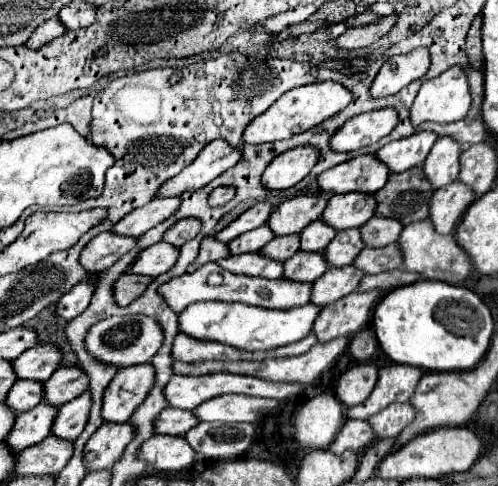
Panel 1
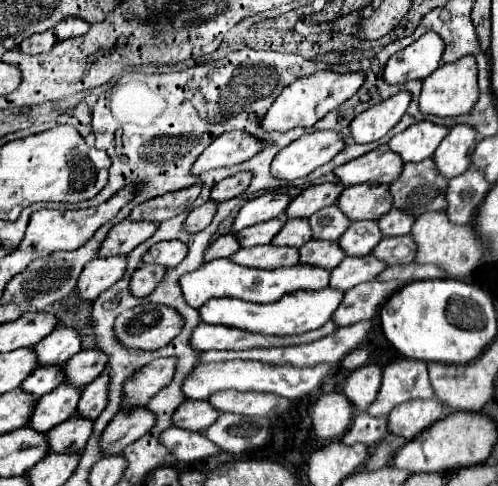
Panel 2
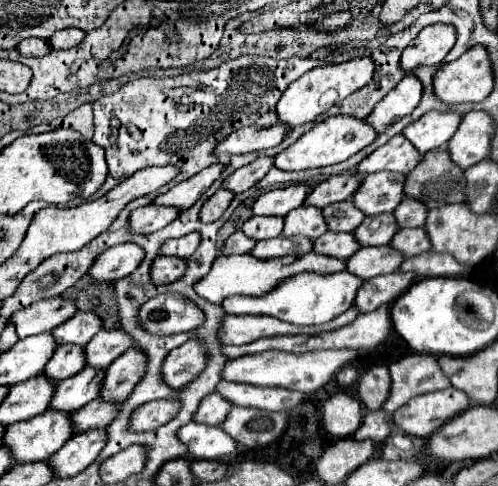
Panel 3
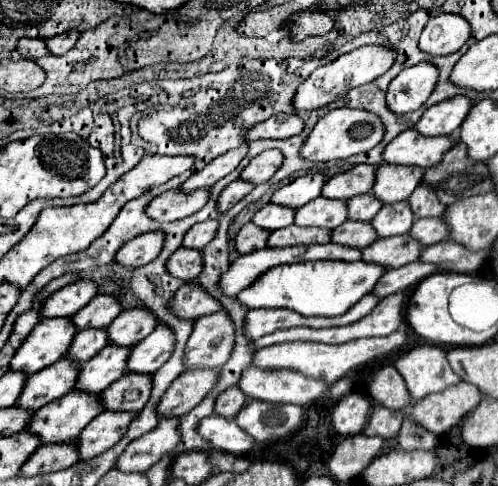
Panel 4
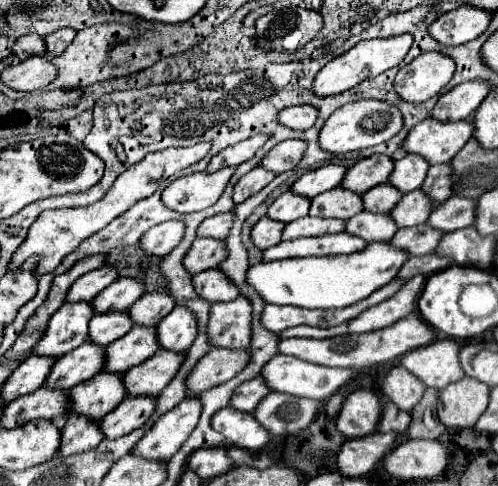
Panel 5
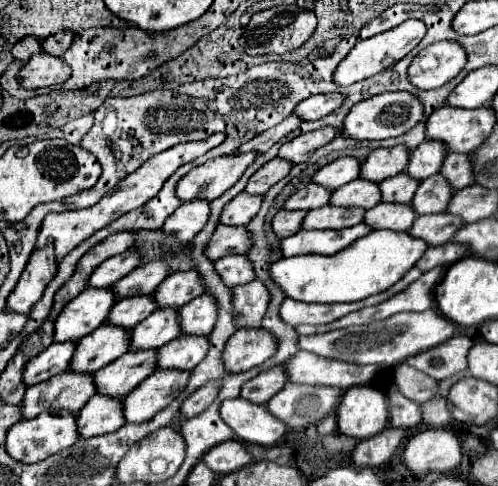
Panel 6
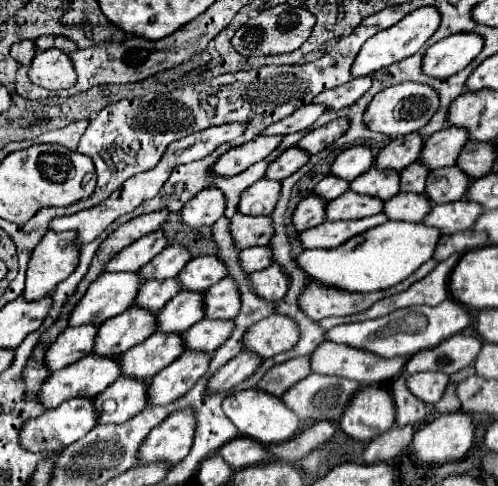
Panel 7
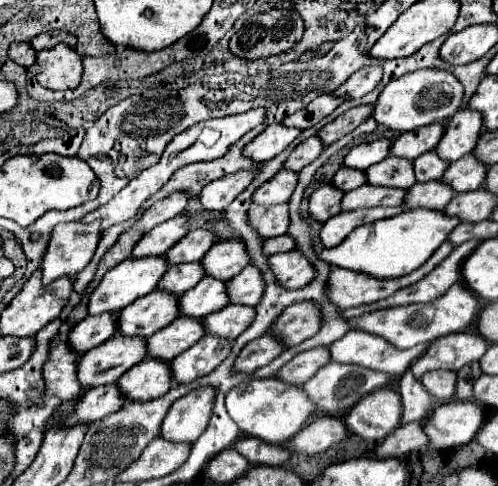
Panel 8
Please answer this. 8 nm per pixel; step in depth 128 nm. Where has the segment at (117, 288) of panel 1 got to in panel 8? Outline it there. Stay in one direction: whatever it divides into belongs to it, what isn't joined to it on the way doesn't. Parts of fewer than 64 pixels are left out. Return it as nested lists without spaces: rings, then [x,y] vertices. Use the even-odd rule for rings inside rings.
[[[252,204],[248,208],[248,222],[252,228],[256,228],[258,236],[262,240],[272,236],[282,236],[288,230],[288,204],[276,204],[276,206],[258,206]]]

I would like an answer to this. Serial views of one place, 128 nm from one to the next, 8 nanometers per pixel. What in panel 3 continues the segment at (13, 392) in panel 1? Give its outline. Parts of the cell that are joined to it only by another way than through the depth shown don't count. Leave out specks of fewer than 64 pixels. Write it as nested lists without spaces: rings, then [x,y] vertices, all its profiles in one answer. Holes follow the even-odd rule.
[[[60,346],[46,364],[44,376],[50,378],[52,382],[60,382],[64,378],[70,378],[72,374],[78,374],[84,366],[86,364],[82,346]]]

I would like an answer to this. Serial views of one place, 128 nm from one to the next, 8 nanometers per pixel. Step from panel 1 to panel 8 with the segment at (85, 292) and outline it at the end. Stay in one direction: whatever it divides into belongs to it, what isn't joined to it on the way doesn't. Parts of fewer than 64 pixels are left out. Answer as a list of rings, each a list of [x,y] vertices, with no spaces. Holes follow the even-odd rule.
[[[242,170],[206,184],[202,188],[202,194],[198,196],[202,210],[224,212],[230,206],[230,202],[252,182],[252,178],[254,178],[254,170],[248,170],[248,172]]]

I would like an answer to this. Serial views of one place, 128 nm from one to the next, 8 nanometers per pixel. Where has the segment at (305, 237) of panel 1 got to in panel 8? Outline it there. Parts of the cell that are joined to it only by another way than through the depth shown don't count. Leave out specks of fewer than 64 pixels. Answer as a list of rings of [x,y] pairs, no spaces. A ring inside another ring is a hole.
[[[426,152],[414,160],[414,172],[416,182],[428,182],[428,180],[440,180],[444,170],[448,168],[448,162],[440,160],[436,152]]]

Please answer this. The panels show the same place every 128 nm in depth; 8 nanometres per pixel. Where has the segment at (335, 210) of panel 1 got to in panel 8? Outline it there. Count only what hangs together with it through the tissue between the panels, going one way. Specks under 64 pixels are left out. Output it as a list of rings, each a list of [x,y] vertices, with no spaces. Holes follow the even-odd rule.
[[[468,108],[456,112],[452,120],[446,124],[446,132],[434,152],[444,162],[456,162],[462,156],[470,154],[476,146],[476,140],[482,130],[482,116]]]

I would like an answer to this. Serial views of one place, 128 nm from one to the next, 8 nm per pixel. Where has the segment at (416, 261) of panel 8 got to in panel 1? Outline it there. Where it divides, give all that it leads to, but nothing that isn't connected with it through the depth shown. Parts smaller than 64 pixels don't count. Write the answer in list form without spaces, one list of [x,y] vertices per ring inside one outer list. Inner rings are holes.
[[[196,302],[178,314],[178,330],[202,342],[218,342],[248,352],[272,350],[278,346],[298,342],[304,336],[308,336],[318,312],[320,308],[314,304],[304,304],[292,310],[268,310],[268,308],[248,306],[248,304]]]

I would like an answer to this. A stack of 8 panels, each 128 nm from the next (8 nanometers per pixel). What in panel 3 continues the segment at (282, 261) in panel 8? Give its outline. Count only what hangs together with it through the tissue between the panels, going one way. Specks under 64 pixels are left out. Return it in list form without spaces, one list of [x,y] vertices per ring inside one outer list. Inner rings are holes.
[[[188,340],[180,348],[172,350],[160,368],[160,376],[166,386],[182,388],[206,366],[206,352],[198,340]]]

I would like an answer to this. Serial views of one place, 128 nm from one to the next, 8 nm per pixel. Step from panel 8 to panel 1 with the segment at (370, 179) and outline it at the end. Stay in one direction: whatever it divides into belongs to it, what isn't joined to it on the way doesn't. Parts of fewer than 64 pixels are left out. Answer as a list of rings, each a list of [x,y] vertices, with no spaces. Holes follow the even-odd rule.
[[[276,236],[260,250],[260,254],[268,256],[270,260],[286,262],[298,252],[298,248],[300,248],[300,236]]]

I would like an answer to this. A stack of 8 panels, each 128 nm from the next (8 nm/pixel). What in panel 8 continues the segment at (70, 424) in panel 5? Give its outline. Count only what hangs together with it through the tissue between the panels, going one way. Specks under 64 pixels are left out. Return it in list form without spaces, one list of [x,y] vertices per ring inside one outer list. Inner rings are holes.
[[[146,358],[142,364],[136,364],[124,372],[116,386],[126,402],[144,402],[154,400],[156,396],[164,396],[172,386],[170,364]]]

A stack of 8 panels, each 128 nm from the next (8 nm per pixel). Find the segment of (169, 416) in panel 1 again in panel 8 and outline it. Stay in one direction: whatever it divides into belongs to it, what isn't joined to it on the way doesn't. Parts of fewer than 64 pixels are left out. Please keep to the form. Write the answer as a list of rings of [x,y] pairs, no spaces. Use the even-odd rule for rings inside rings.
[[[312,348],[312,350],[300,352],[276,372],[276,380],[302,386],[306,380],[310,380],[318,372],[318,368],[322,368],[328,362],[330,362],[328,348]]]

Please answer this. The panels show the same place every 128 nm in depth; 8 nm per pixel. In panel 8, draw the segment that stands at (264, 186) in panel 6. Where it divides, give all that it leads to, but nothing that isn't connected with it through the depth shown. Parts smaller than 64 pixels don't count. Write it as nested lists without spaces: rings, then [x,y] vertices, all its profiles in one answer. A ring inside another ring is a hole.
[[[316,136],[300,142],[300,144],[290,152],[290,156],[286,158],[284,170],[300,172],[300,170],[302,170],[304,166],[308,166],[314,158],[318,158],[318,156],[322,154],[322,150],[324,150],[324,146],[322,146],[322,142],[320,142]]]

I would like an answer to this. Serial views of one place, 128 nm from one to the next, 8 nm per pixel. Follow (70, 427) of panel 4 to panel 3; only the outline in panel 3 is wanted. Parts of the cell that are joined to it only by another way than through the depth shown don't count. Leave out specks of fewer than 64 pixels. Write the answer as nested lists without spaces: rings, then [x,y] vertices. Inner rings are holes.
[[[46,410],[30,420],[10,424],[2,444],[10,448],[16,464],[30,464],[32,460],[48,460],[48,456],[62,448],[70,436],[70,414]]]

